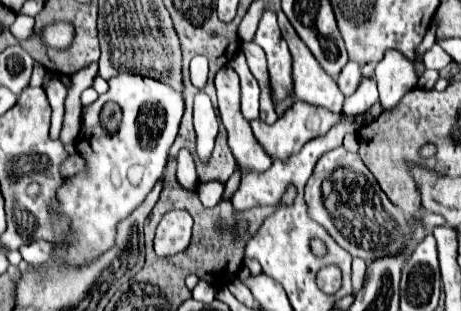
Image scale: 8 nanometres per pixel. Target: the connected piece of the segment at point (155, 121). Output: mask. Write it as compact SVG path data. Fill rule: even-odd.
M118 74L108 80L108 86L110 90L106 94L102 94L94 104L82 108L82 126L76 138L76 150L84 158L86 168L60 184L56 192L58 202L50 208L56 218L62 216L62 220L68 220L68 232L58 242L36 240L22 246L20 254L30 270L38 272L46 268L46 264L54 260L56 248L62 248L64 252L58 260L64 268L84 268L108 252L116 240L116 226L144 202L164 172L168 150L178 134L184 112L180 92L160 80L138 74ZM108 100L118 102L124 112L122 126L114 136L106 136L98 122L100 110Z

